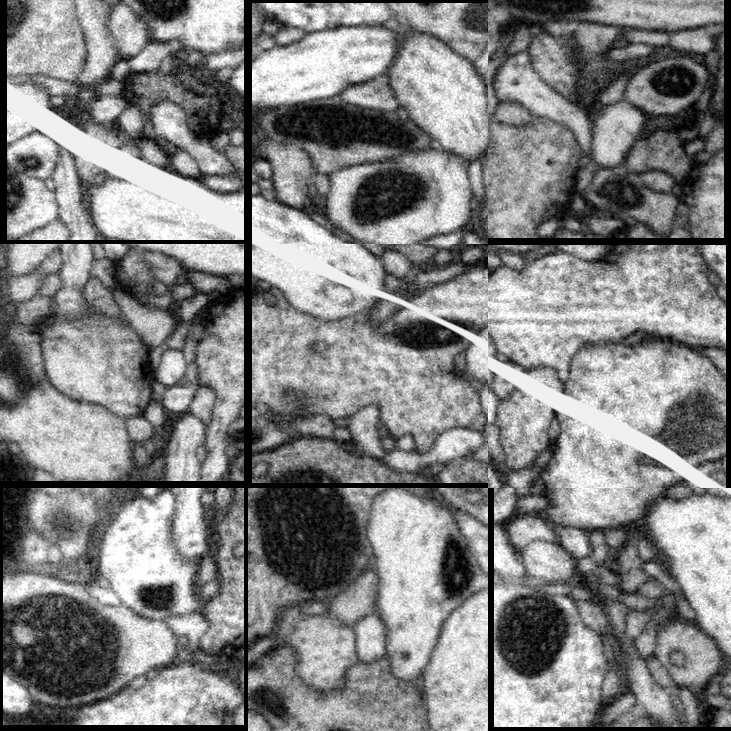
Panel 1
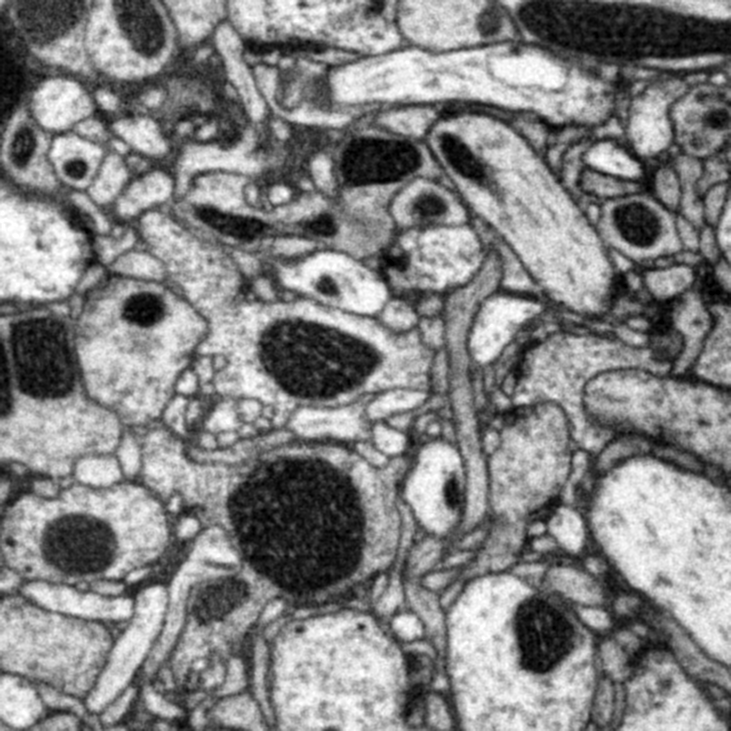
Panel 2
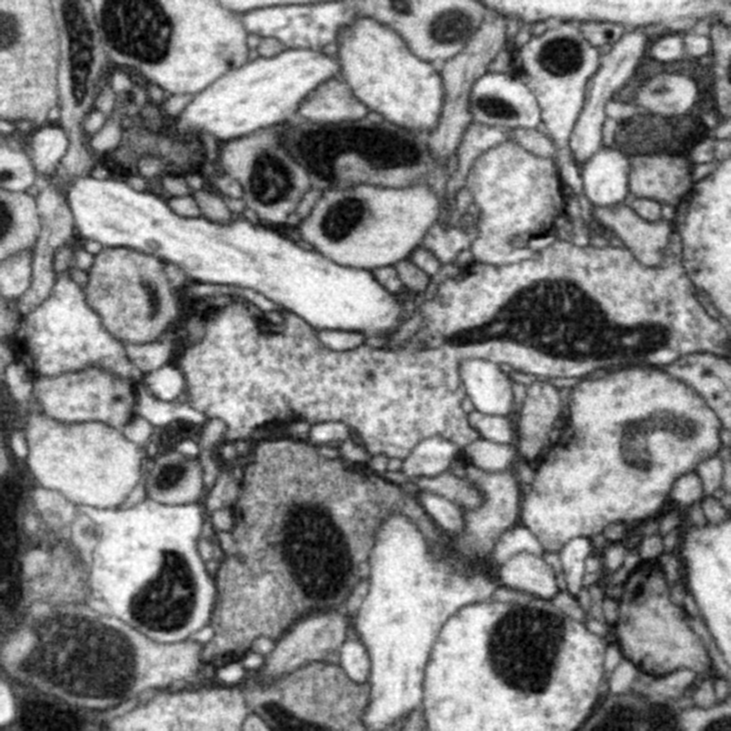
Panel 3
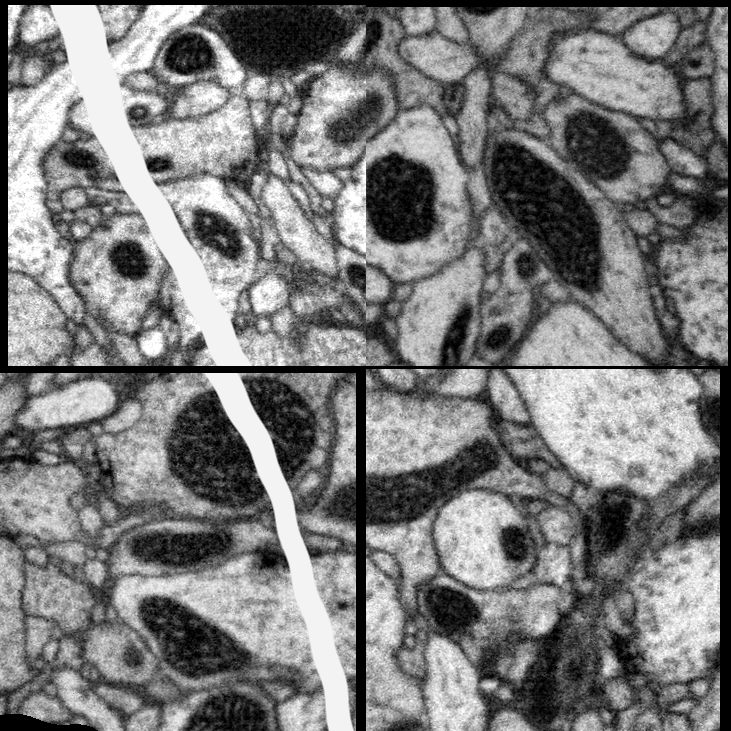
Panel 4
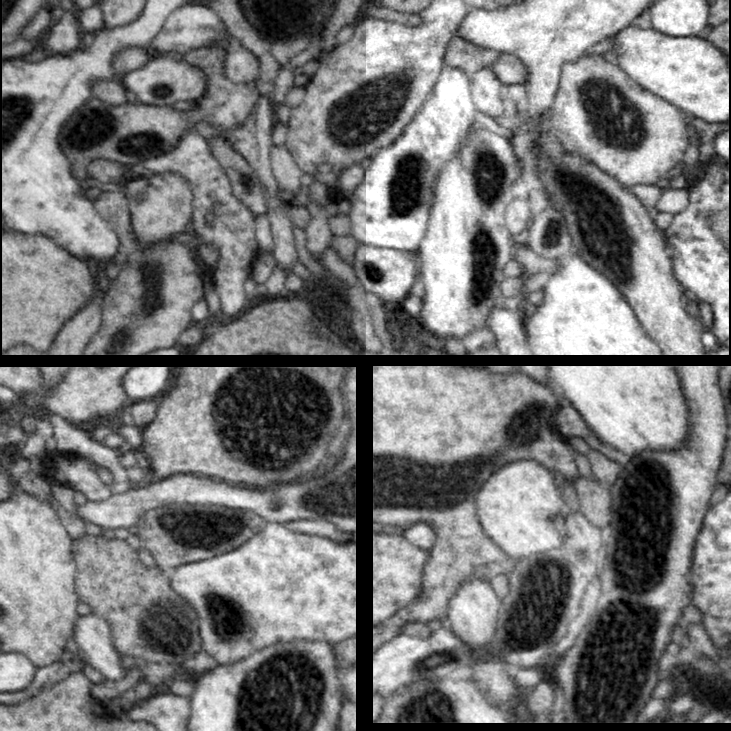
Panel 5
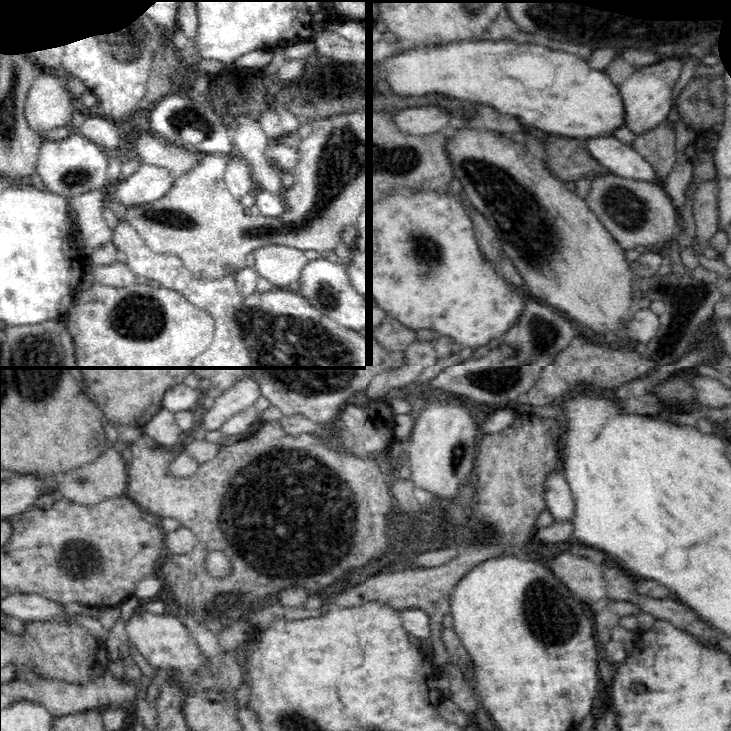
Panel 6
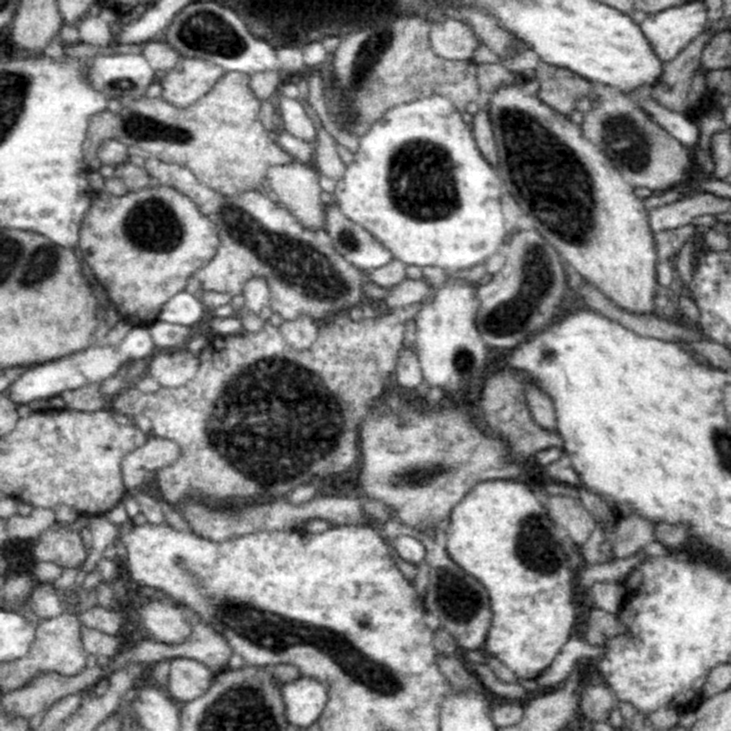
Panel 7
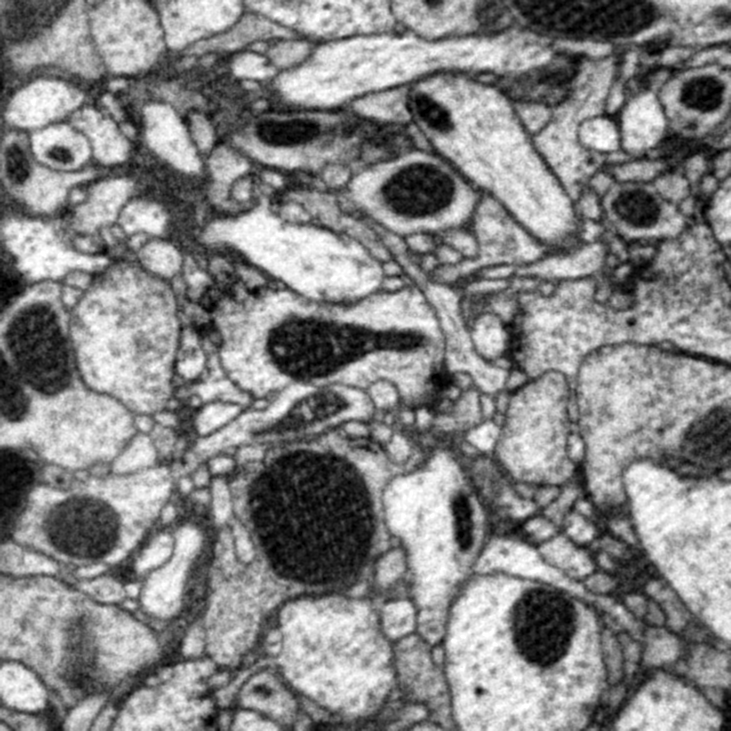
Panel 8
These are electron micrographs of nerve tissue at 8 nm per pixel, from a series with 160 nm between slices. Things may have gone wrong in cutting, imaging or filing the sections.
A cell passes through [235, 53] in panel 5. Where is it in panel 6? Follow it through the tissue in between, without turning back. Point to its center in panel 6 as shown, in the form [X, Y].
[150, 183]

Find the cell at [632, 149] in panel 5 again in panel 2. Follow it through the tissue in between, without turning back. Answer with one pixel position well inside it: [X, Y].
[642, 230]

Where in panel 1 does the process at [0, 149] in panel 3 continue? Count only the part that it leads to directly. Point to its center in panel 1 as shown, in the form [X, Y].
[38, 155]

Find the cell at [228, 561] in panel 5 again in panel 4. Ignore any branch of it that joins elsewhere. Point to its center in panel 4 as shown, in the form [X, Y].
[336, 615]

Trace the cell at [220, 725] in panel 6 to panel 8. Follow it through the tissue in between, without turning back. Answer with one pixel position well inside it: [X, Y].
[268, 693]

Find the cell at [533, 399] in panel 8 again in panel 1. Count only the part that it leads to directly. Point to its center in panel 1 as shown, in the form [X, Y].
[525, 420]

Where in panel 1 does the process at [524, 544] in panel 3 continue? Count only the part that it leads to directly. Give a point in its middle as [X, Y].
[523, 530]

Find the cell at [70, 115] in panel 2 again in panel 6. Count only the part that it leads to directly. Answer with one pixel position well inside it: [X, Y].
[46, 108]

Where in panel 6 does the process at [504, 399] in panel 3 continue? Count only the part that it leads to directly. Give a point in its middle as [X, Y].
[422, 263]

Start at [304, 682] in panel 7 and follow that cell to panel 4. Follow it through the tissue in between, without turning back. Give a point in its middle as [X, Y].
[300, 717]

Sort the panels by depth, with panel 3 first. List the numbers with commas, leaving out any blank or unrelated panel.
3, 1, 8, 2, 6, 7, 4, 5

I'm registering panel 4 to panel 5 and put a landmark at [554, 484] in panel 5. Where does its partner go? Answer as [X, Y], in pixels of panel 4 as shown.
[515, 491]

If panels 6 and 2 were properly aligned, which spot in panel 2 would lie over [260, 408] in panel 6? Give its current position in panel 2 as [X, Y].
[267, 393]

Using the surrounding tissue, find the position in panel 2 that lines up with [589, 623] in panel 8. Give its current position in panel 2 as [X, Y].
[584, 652]

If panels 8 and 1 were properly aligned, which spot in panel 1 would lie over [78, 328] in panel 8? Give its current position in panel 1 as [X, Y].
[59, 320]

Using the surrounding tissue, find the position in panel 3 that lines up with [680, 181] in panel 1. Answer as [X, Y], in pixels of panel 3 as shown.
[671, 192]

